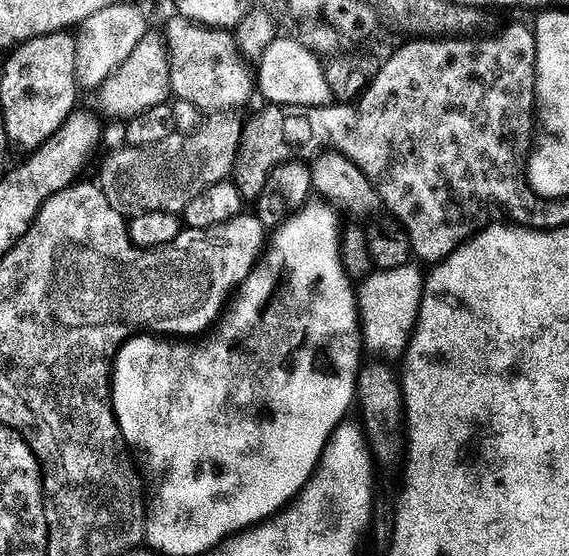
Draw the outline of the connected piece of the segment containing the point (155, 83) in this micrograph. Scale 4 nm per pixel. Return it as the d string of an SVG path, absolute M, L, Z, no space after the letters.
M155 30L148 31L147 35L133 48L130 57L100 85L101 93L97 96L98 110L96 109L96 111L102 117L110 116L113 119L110 121L125 120L124 122L129 122L133 117L142 116L155 106L170 103L174 91L169 61L169 46L166 37L162 33L160 36Z

